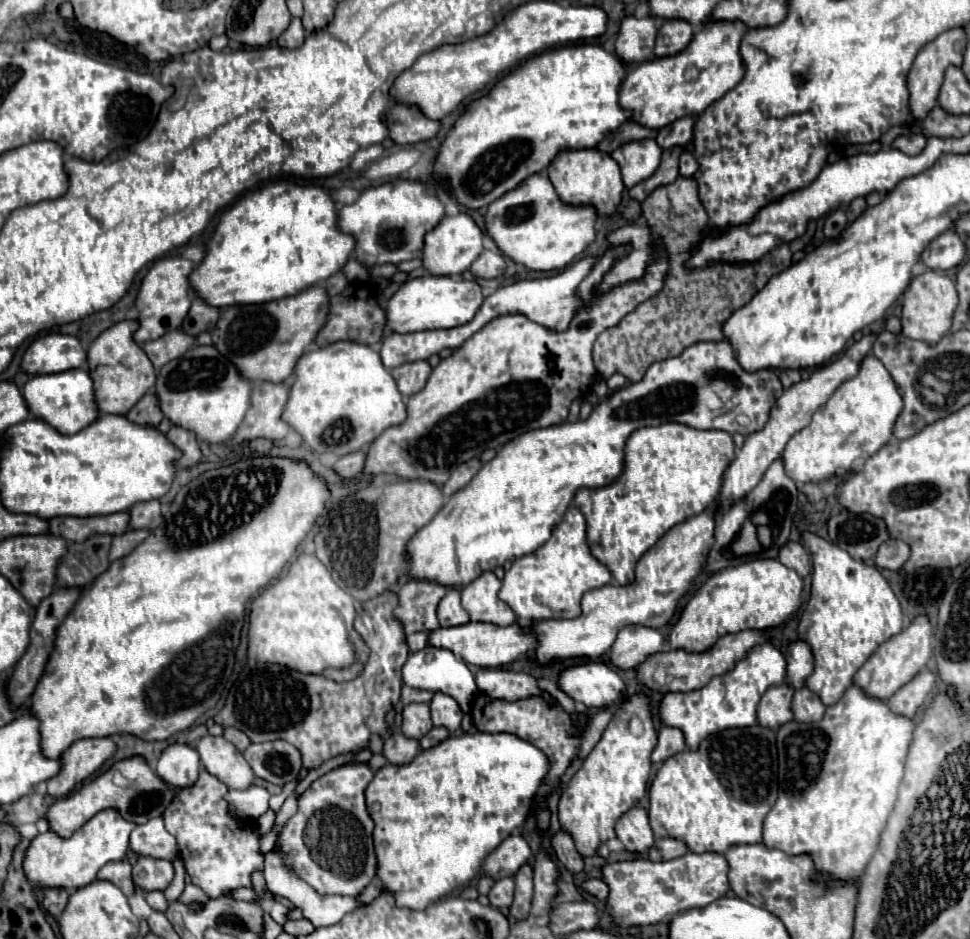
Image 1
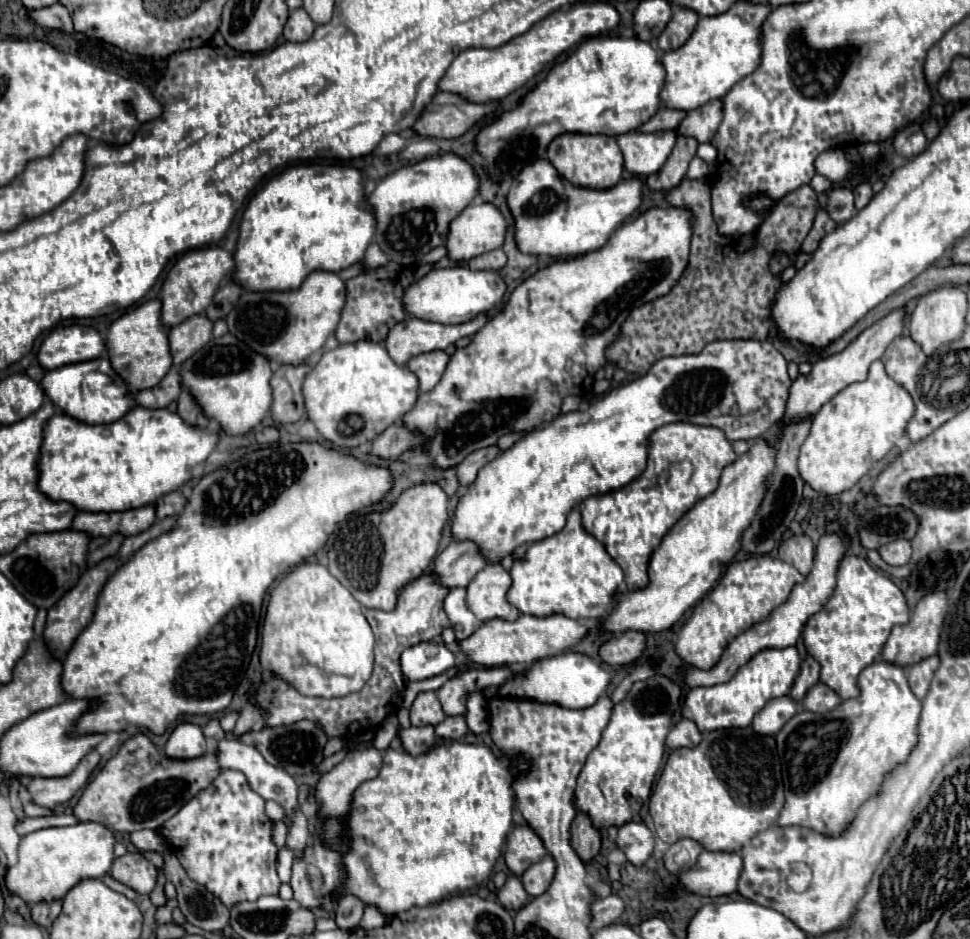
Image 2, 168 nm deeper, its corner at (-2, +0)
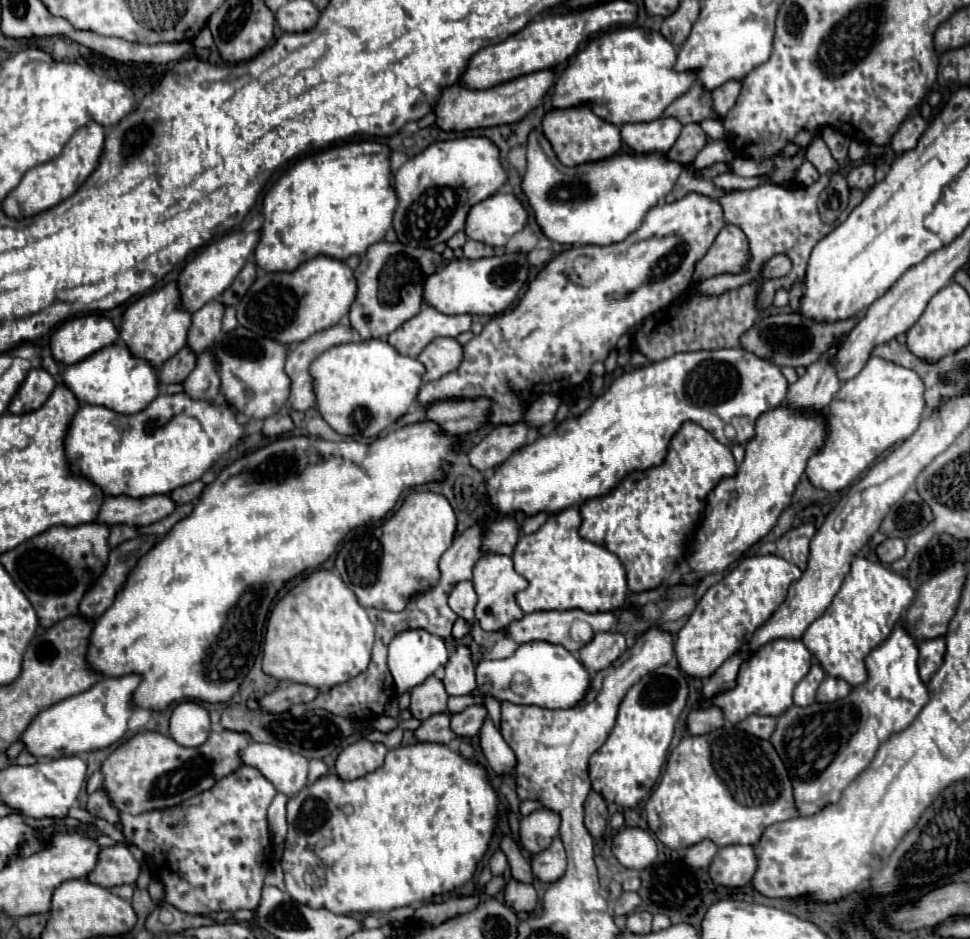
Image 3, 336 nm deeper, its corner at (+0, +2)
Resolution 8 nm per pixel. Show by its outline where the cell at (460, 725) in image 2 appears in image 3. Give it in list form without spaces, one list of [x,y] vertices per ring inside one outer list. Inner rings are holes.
[[[468,706],[464,712],[450,716],[450,728],[460,738],[474,738],[484,722],[484,716],[488,716],[484,706]]]

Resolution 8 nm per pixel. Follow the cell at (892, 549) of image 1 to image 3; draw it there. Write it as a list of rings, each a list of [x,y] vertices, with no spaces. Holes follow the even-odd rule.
[[[886,538],[878,548],[876,548],[876,554],[878,554],[878,560],[882,564],[892,564],[896,560],[900,560],[904,556],[906,548],[904,548],[904,540],[902,538]]]

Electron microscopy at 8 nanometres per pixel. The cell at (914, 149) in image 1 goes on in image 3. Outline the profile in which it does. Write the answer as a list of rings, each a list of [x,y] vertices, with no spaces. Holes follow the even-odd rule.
[[[910,116],[908,120],[904,120],[904,124],[900,126],[900,130],[896,132],[896,136],[892,138],[892,150],[900,156],[908,150],[914,150],[918,144],[918,138],[922,136],[922,132],[926,130],[926,120],[922,116]]]

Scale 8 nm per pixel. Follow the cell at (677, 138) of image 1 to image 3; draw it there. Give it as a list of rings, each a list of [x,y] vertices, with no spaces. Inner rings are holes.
[[[728,82],[712,90],[712,110],[722,118],[734,106],[738,94],[740,94],[740,82]]]

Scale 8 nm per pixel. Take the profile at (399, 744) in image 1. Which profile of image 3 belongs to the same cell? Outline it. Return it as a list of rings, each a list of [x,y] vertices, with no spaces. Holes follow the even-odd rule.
[[[436,714],[430,716],[428,720],[424,720],[416,730],[414,730],[414,738],[418,742],[440,742],[440,744],[448,744],[456,734],[450,730],[450,714]]]

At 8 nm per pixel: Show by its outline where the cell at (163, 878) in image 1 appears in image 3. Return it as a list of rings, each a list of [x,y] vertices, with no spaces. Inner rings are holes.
[[[116,844],[114,848],[102,848],[96,868],[90,872],[88,880],[100,884],[102,888],[112,888],[120,884],[134,886],[140,876],[140,862],[126,848]]]

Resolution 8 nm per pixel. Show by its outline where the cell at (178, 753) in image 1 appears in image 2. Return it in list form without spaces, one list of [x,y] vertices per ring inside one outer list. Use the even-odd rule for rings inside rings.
[[[182,722],[174,728],[164,748],[170,758],[198,758],[206,754],[206,738],[198,724]]]

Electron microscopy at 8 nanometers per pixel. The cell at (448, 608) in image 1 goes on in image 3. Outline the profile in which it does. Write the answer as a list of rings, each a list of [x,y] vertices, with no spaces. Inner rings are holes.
[[[460,582],[456,588],[450,592],[448,606],[466,620],[466,624],[472,628],[476,624],[474,618],[474,606],[476,606],[476,592],[472,588],[472,582]]]

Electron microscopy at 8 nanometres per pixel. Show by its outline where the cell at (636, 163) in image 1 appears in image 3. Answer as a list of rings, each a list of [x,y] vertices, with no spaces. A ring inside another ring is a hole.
[[[658,118],[642,124],[620,126],[622,140],[634,154],[666,154],[682,132],[676,118]]]

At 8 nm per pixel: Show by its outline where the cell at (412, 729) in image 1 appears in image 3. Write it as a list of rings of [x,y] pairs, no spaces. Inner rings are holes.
[[[430,676],[422,684],[412,688],[410,698],[412,698],[410,714],[416,720],[426,720],[426,718],[430,718],[434,714],[448,712],[448,708],[446,708],[448,694],[444,690],[442,680],[436,678],[436,676]]]

